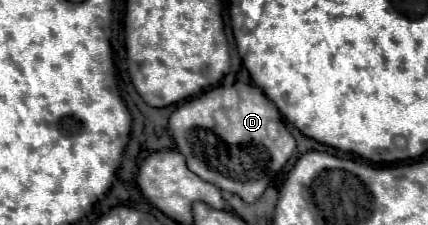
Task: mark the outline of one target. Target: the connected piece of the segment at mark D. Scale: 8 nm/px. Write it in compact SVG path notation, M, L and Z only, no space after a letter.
M236 81L230 86L220 84L209 88L198 98L177 105L170 114L168 126L178 152L186 158L186 164L194 174L198 174L202 180L214 184L224 192L238 194L248 204L256 202L262 196L274 174L282 170L282 166L296 150L296 140L286 130L280 112L253 83Z

